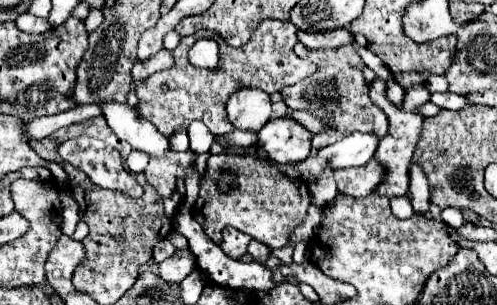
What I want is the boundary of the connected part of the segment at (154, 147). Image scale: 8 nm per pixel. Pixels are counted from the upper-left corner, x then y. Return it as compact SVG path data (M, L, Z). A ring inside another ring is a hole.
M101 103L105 119L109 127L115 131L115 135L123 141L127 141L133 149L143 151L151 157L161 157L171 153L169 139L153 127L147 119L143 119L135 109L131 109L127 103Z

